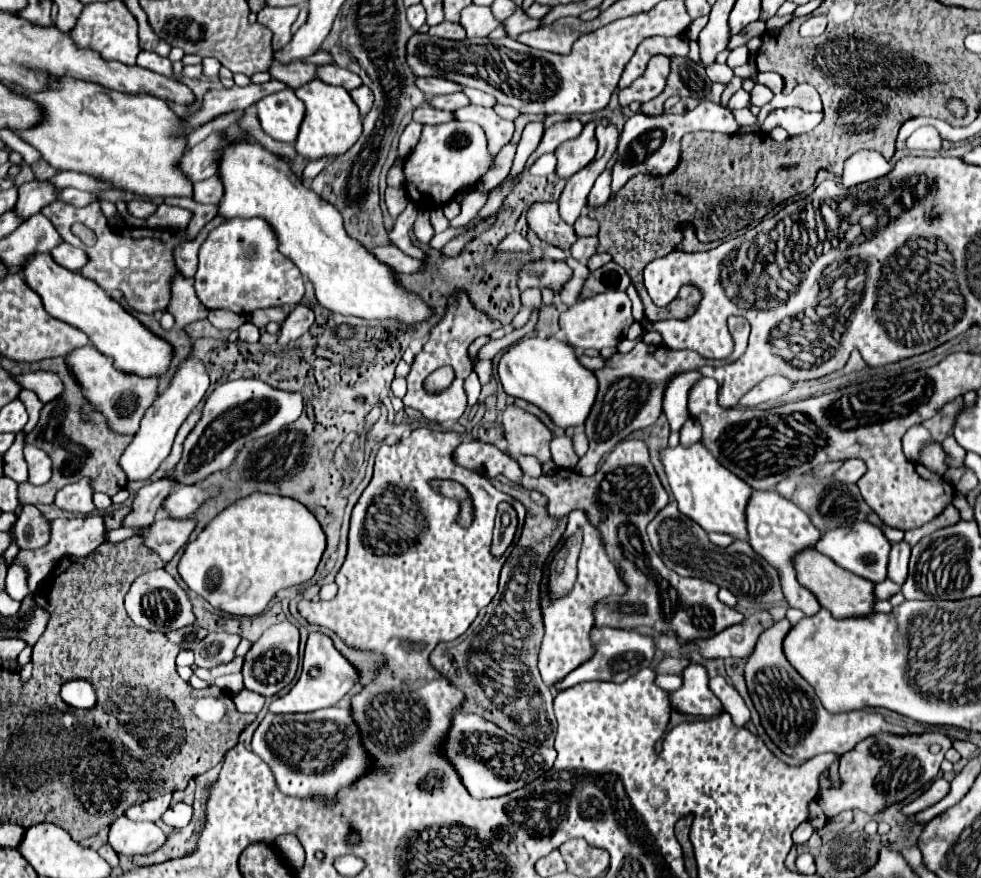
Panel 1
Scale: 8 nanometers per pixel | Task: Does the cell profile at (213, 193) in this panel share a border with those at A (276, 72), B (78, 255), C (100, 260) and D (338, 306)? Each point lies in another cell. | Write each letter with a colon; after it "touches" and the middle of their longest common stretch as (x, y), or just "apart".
A: apart
B: apart
C: touches (202, 203)
D: touches (222, 186)

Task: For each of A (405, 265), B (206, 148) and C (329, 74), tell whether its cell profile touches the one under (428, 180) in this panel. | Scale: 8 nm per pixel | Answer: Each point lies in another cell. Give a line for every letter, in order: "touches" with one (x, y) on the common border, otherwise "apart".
A: apart
B: apart
C: apart

